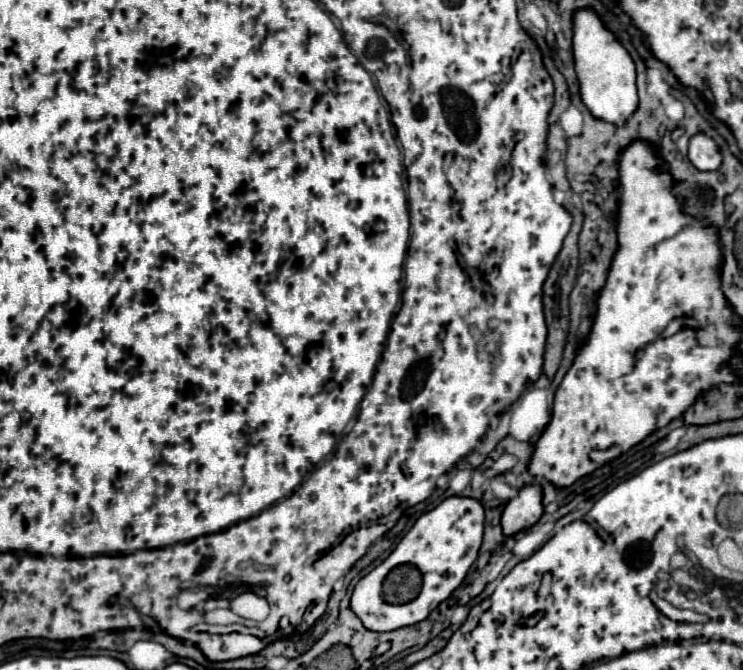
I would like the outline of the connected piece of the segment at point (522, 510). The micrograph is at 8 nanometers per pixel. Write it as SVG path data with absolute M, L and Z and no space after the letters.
M524 486L502 512L502 532L504 536L514 536L518 532L534 526L542 516L542 490L538 486Z

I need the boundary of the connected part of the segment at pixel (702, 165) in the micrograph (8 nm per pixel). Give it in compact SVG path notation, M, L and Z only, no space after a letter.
M698 132L690 138L688 158L698 170L718 170L722 164L722 154L718 144L704 132Z

